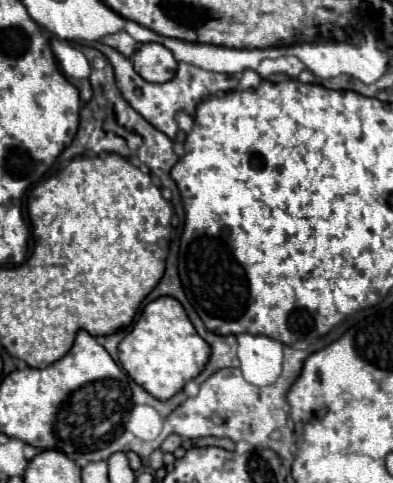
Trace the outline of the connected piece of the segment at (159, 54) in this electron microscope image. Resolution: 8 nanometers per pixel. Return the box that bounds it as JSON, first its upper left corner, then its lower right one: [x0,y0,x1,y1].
[132,43,178,83]

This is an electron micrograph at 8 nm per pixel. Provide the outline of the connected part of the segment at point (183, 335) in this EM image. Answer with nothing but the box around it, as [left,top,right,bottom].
[118,297,210,399]

